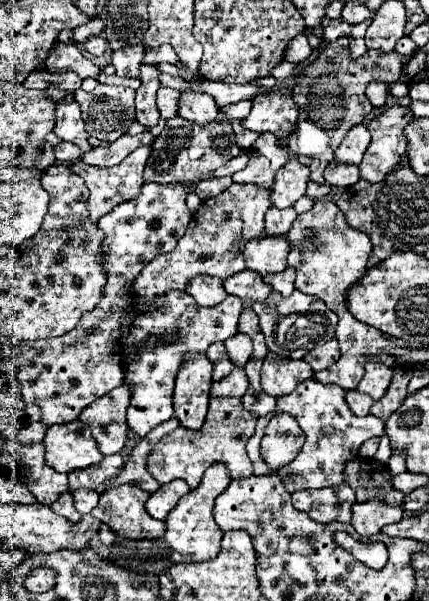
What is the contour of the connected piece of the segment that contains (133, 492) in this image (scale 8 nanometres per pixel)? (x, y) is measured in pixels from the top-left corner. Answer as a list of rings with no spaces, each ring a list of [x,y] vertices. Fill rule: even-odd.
[[[133,484],[109,488],[101,494],[101,500],[91,516],[109,524],[109,528],[121,538],[161,538],[165,522],[147,514],[147,498],[149,494]]]

